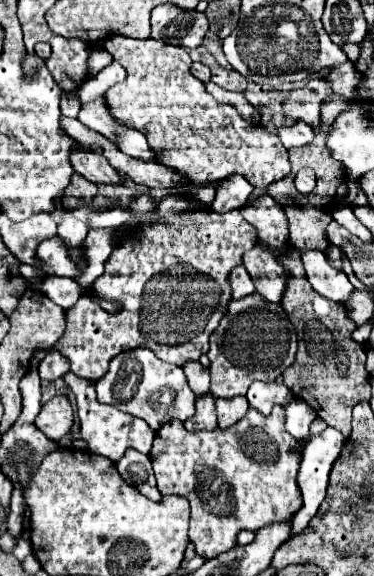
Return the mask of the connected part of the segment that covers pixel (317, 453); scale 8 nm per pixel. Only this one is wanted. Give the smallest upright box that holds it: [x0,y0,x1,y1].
[290,427,344,537]

